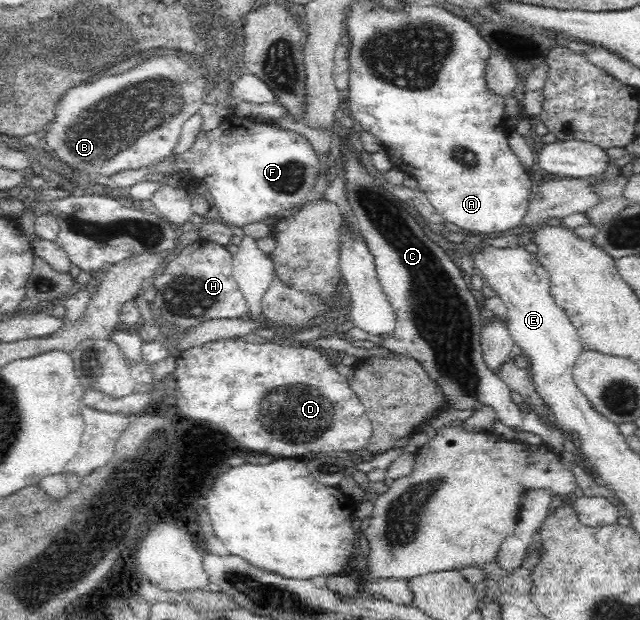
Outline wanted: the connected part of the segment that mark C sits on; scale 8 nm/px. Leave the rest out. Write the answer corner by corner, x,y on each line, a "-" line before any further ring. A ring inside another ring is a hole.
345,143
340,147
343,159
343,169
345,170
345,192
355,223
358,225
360,235
367,243
371,254
374,256
378,279
385,293
387,300
393,307
396,314
396,326
391,333
383,335
381,342
383,348
394,350
399,354
412,356
422,362
427,374
439,383
439,388
443,391
445,399
449,401
449,407
455,411
472,409
478,404
491,407
497,413
496,419
500,420
507,428
517,432
528,432
540,436
543,444
558,455
562,455
564,434
560,430
552,430
545,424
541,424
539,418
533,414
524,414
520,406
512,400
510,388
499,378
497,373
491,372
487,363
483,360
483,353
480,343
482,333
481,318
485,313
483,305
479,304
471,293
469,283
462,269
457,267
446,251
431,242
421,226
407,214
407,210
401,205
399,199
384,189
376,185
374,179
361,163
357,156
353,154

